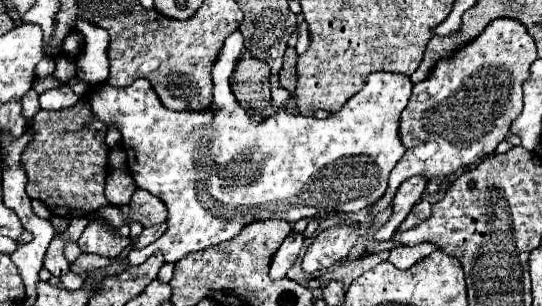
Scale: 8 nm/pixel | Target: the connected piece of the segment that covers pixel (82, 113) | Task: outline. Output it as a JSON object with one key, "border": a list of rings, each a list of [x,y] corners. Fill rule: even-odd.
{"border":[[[79,99],[73,107],[61,109],[61,111],[39,111],[31,121],[29,121],[29,131],[33,131],[33,139],[25,147],[21,155],[21,167],[27,173],[27,195],[31,199],[43,201],[47,209],[57,215],[57,217],[83,217],[83,215],[93,215],[97,209],[109,205],[107,197],[103,195],[105,187],[105,177],[109,173],[107,167],[107,153],[109,149],[105,147],[105,131],[107,127],[93,119],[91,107],[85,99]]]}

